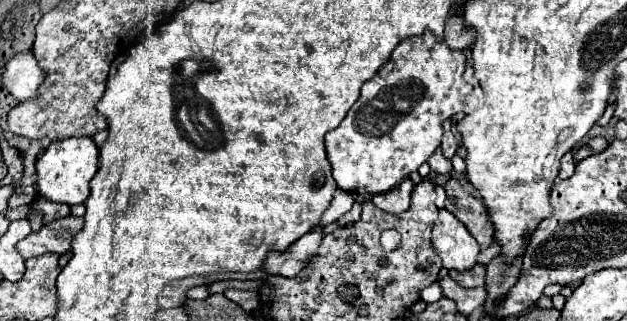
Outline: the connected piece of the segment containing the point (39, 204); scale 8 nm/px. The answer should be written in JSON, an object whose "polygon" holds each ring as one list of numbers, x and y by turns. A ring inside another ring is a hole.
{"polygon":[[36,197,32,201,32,207,44,215,44,223,50,223,54,219,66,217,70,213,68,205,64,205,64,203,52,203,52,201,46,201,44,197]]}

